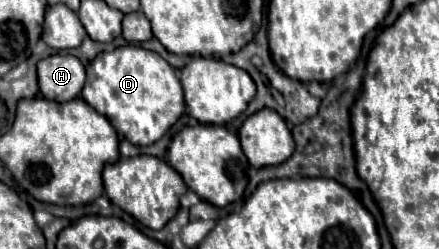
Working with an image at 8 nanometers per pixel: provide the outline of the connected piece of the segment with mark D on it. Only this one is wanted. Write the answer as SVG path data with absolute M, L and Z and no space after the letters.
M122 46L112 52L102 52L94 62L90 62L86 66L86 84L82 88L82 98L96 112L106 116L122 138L136 146L150 146L158 142L168 132L168 128L184 114L184 92L176 70L156 52L144 50L140 46Z

